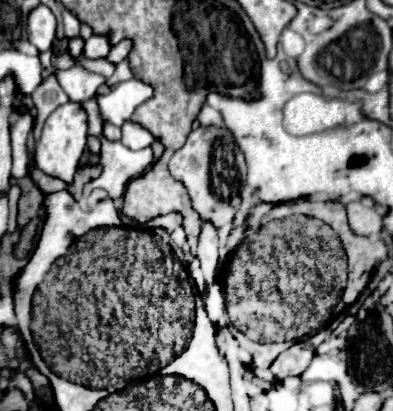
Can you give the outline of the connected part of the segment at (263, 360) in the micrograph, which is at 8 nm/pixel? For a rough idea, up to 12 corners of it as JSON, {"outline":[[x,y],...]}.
{"outline":[[243,334],[239,340],[253,356],[253,364],[269,368],[271,362],[291,346],[257,344]]}

